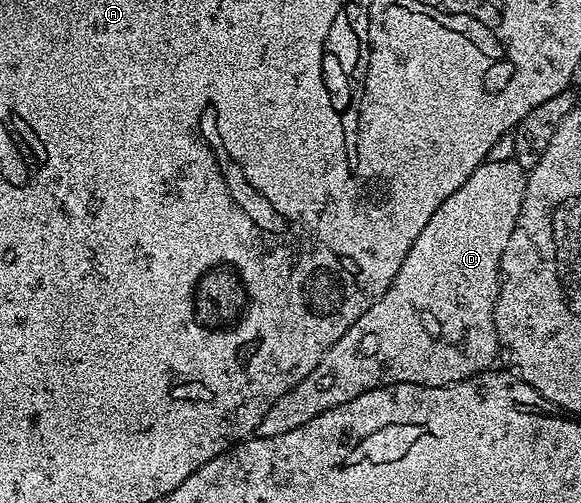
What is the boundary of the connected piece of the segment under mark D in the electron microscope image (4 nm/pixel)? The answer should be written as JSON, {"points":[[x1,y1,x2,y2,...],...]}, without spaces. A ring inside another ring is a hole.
{"points":[[487,158,479,168,472,170,468,182,464,182,464,186,460,186,460,190,456,190,456,194,448,194,448,198,444,198,440,210,436,210,436,214,432,214,432,218,428,218,428,226,424,226,424,230,420,230,416,242,412,242,412,250,408,250,404,262,400,262,400,270,396,270,396,278,392,278,392,286,388,286,388,290,384,290,381,298,372,306,368,306,368,310,364,314,360,314,360,318,356,318,356,322,352,322,352,326,348,326,348,330,343,336,322,355,318,365,312,370,312,374,308,374,308,378,304,378,295,388,288,390,288,394,284,394,280,398,276,398,276,402,272,402,268,414,264,414,264,418,260,422,257,435,272,438,276,434,288,434,288,430,296,430,296,426,304,426,304,422,316,418,316,414,324,414,324,410,332,410,368,390,383,388,389,384,419,384,429,388,447,388,449,384,459,384,461,380,467,380,469,376,487,371,493,365,490,363,496,358,499,359,498,335,494,325,494,303,498,297,502,255,508,246,508,238,512,238,512,230,516,226,520,206,524,202,528,172,527,169,521,168,517,160,513,158,494,159]]}

